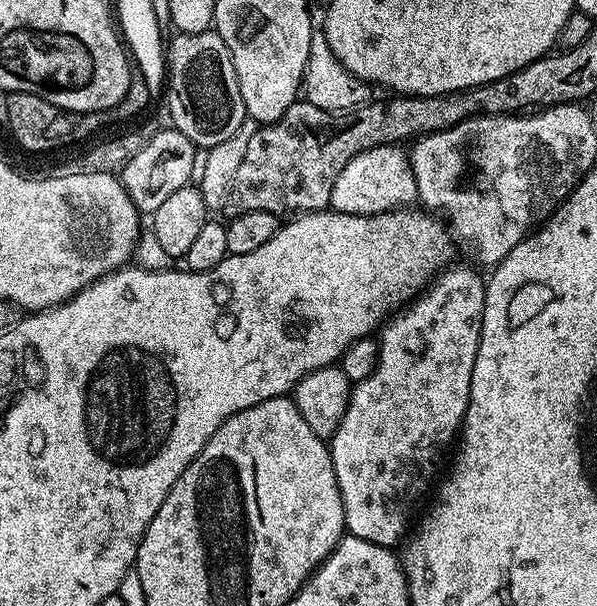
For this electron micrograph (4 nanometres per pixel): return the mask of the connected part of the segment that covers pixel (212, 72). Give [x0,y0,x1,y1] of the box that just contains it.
[164,31,247,149]

